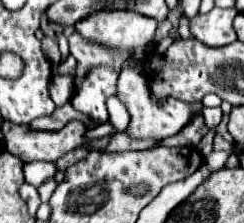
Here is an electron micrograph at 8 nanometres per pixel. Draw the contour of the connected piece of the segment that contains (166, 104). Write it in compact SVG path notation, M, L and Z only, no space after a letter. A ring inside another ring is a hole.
M130 57L127 58L122 65L120 72L120 80L118 80L118 98L128 106L130 110L130 124L126 128L126 132L134 138L156 138L156 140L164 140L168 136L174 136L176 132L180 132L180 128L184 128L194 116L198 116L202 112L202 102L182 102L176 98L164 100L162 104L158 104L148 88L148 80L146 76L140 72L143 70L141 62L134 61ZM132 69L132 70L123 70Z

